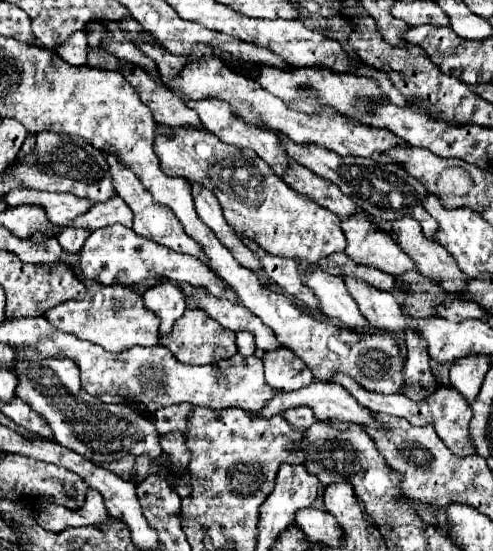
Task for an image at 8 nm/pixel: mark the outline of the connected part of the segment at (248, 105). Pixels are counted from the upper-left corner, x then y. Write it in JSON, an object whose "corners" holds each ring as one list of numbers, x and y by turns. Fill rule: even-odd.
{"corners":[[211,57,203,61,189,61,171,81,163,83,165,89,171,89,175,95,183,95,189,99,221,99,229,103,231,111,241,117,245,123,251,123,263,131,275,131,287,135,297,145,317,145,329,151,335,151,341,157,353,155,353,157,367,157,375,159,377,163,393,163,383,153,395,145,401,145,403,139,393,135,387,129,379,127,367,127,361,123,355,123,355,119,347,119,347,115,339,115,337,111,331,111,331,107,321,107,315,113,303,113,295,111,283,99,267,93,255,79,237,75,235,71,229,71,227,65,221,63,221,59]]}

